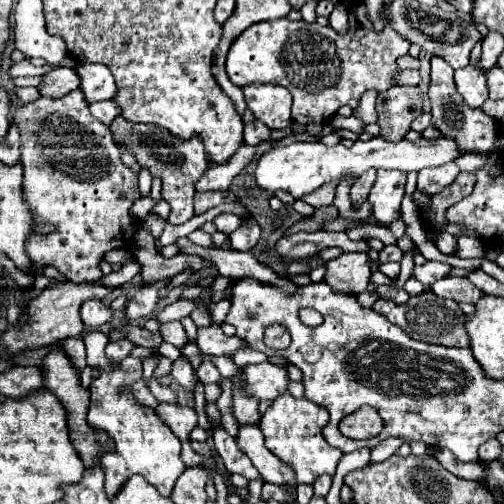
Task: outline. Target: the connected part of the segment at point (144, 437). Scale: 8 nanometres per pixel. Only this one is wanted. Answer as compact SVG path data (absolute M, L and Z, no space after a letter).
M86 332L84 344L88 354L88 366L100 370L100 378L96 378L90 386L92 402L88 410L88 422L94 428L106 430L116 442L116 452L102 454L100 460L100 466L106 472L104 486L108 498L114 498L114 494L120 492L120 488L124 486L124 482L128 482L128 478L132 478L132 474L144 476L144 480L156 486L162 496L170 496L178 476L186 470L186 464L180 460L180 440L154 414L154 408L140 406L130 392L130 386L142 380L142 362L136 358L112 362L104 354L104 348L108 344L108 336L104 332Z

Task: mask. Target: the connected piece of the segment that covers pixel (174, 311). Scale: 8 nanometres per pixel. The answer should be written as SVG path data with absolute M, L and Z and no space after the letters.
M178 300L178 302L166 306L162 312L158 312L158 314L156 314L156 320L158 320L160 324L170 322L170 320L182 320L184 316L190 316L190 312L194 310L196 302L198 302L198 300Z

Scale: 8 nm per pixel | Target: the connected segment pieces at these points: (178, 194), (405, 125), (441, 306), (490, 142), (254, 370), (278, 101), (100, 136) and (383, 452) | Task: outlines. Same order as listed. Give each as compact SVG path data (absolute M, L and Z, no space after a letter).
M192 138L190 142L180 142L180 144L140 144L140 146L126 146L138 160L140 166L148 168L152 176L162 178L162 198L168 200L170 204L170 214L168 222L170 224L184 224L192 218L192 196L194 196L194 182L206 172L208 168L208 158L204 154L204 146L198 138Z
M394 86L376 98L378 124L382 136L390 142L400 142L410 130L410 124L422 114L422 92L418 86Z
M424 292L420 296L412 296L406 304L396 304L392 300L378 300L374 304L374 310L380 312L382 316L386 316L392 324L400 326L414 340L442 344L442 346L462 346L462 348L470 346L470 338L464 330L466 316L454 300L444 300L432 292Z
M432 58L432 82L430 82L430 106L432 106L432 124L448 138L456 140L464 152L484 152L490 150L500 140L500 126L494 118L484 114L480 108L470 108L458 94L454 84L454 70L442 60Z
M262 362L256 366L242 368L240 378L236 378L236 382L244 382L246 392L256 396L258 400L274 400L288 390L290 378L286 368Z
M250 84L242 88L248 108L258 120L274 128L288 128L292 124L290 106L292 96L284 86L276 84Z
M74 90L62 98L42 96L34 102L28 102L16 110L14 122L18 124L22 136L20 160L24 166L24 198L40 224L56 226L56 232L48 236L32 234L28 242L30 258L40 266L56 266L70 278L70 282L100 280L100 262L104 254L112 248L130 248L134 244L138 220L130 208L140 198L138 174L120 160L120 148L112 138L112 130L92 118L82 90Z
M388 438L384 442L380 442L376 448L372 448L372 462L382 462L386 458L390 458L392 454L396 454L396 450L404 444L404 438Z

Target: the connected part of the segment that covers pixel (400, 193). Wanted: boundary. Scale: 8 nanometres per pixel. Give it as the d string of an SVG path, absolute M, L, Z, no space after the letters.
M380 170L368 194L368 200L374 206L372 216L386 226L392 220L398 220L404 194L406 194L406 174L402 170Z

